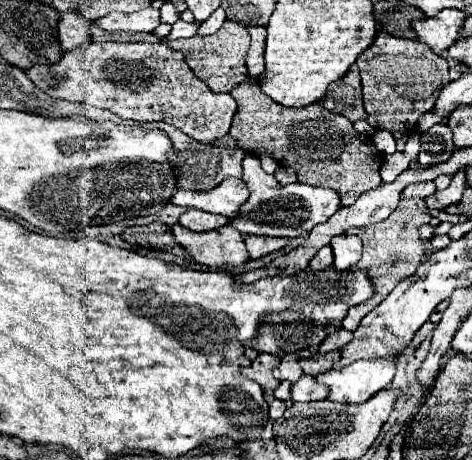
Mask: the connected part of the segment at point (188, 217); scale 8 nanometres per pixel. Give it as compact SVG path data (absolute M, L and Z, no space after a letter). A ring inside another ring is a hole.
M185 210L179 216L179 224L187 226L189 230L195 230L195 232L213 230L213 228L219 228L219 226L223 226L227 222L229 222L229 218L225 218L225 216L209 214L209 212L201 212L201 210Z

